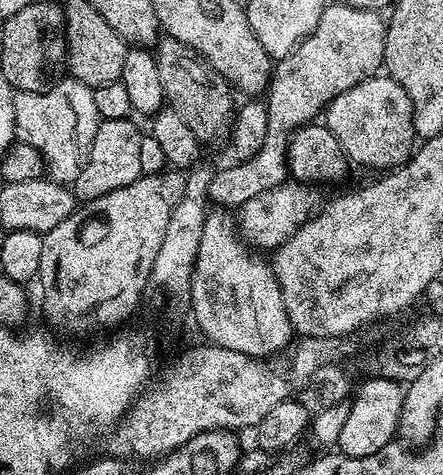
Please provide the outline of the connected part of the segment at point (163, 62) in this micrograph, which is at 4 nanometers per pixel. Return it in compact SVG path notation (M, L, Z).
M166 36L160 37L153 47L153 53L157 60L157 73L161 76L164 103L166 103L170 110L177 112L177 116L181 116L181 120L185 120L185 125L189 128L189 132L193 132L193 136L197 136L200 143L219 142L222 138L224 141L230 135L231 124L235 120L235 111L237 109L237 102L231 99L231 94L233 95L231 83L225 81L207 63L198 50L181 44L181 40L173 40Z

